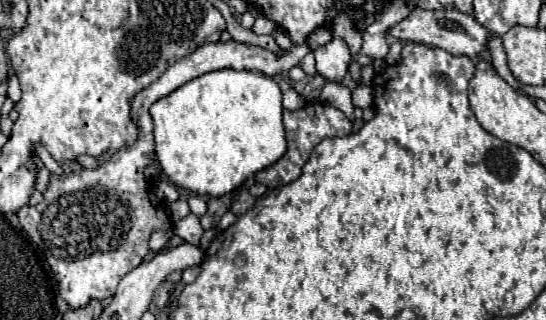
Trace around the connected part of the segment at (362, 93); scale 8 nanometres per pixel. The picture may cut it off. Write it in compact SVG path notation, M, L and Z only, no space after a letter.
M357 86L353 90L353 104L355 106L371 106L373 104L373 90L371 90L371 86Z

